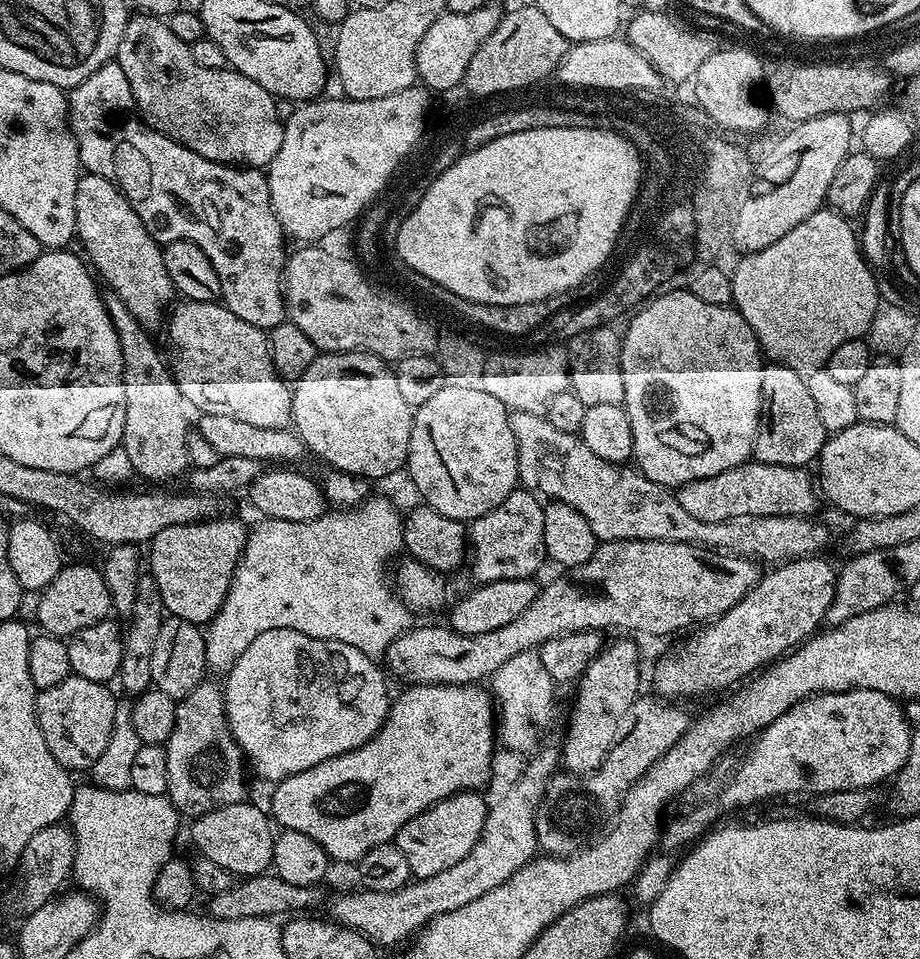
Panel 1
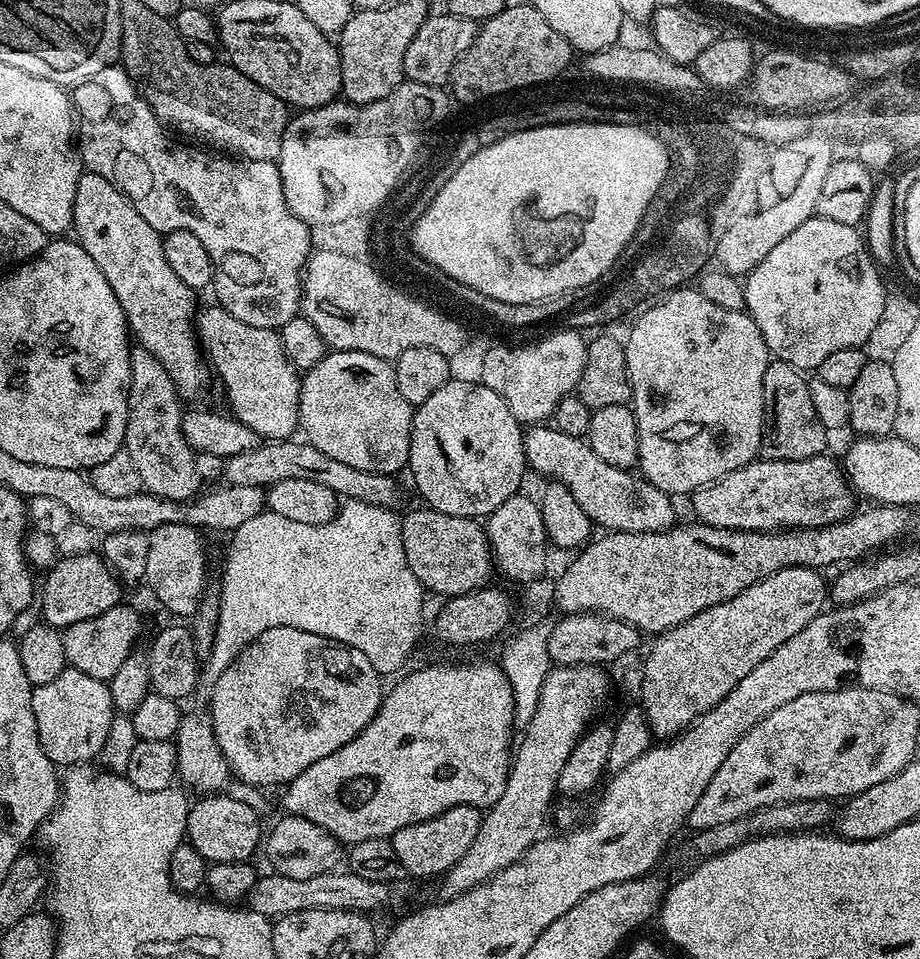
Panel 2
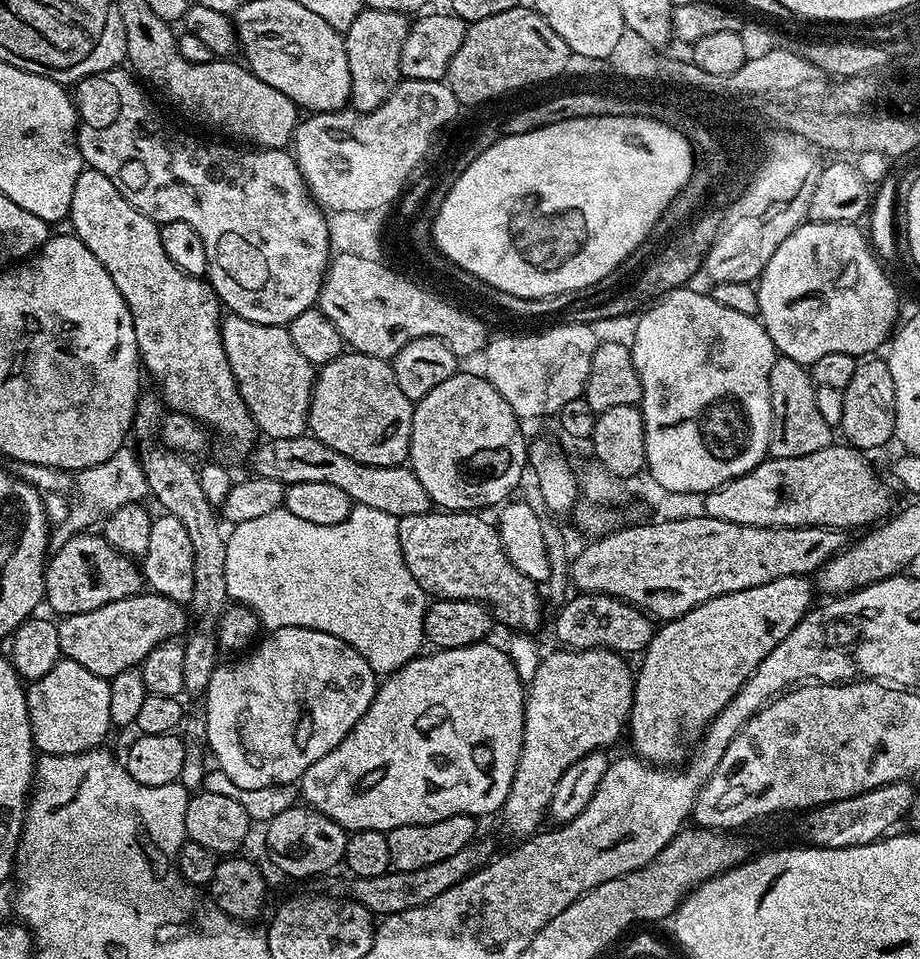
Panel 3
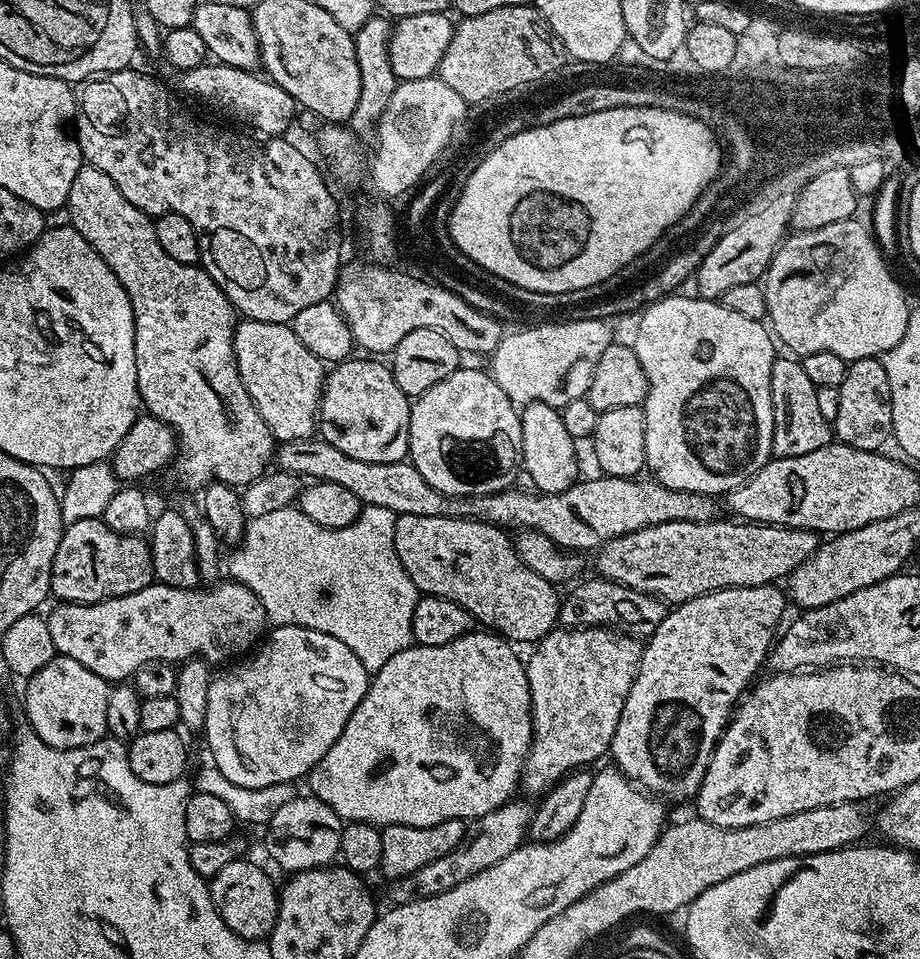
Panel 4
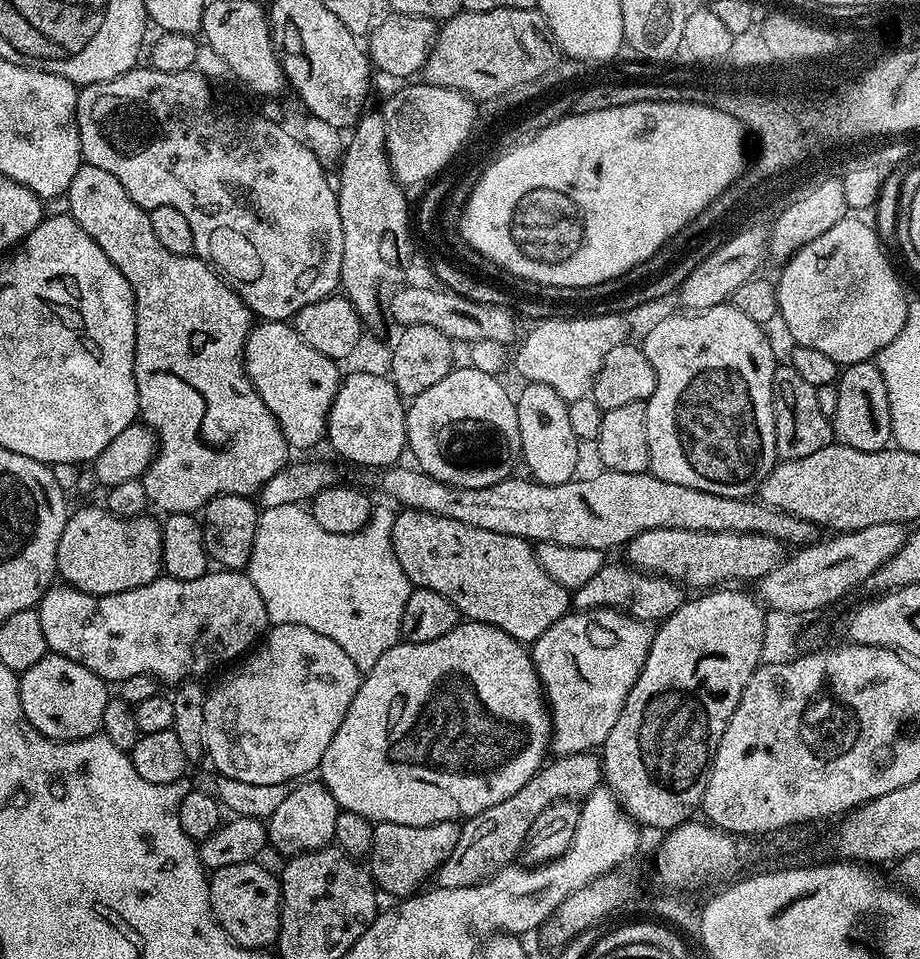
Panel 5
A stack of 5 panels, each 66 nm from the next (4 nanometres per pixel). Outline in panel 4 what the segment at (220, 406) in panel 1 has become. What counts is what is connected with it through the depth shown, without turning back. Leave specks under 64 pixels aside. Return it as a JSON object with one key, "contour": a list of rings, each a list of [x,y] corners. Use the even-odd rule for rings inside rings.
{"contour":[[[241,319],[236,325],[234,334],[234,354],[238,374],[242,378],[242,386],[246,386],[246,394],[250,394],[266,426],[270,426],[273,441],[309,439],[318,428],[320,397],[326,379],[326,368],[319,358],[310,354],[310,350],[306,350],[306,346],[302,346],[298,334],[294,334],[291,323],[275,324]]]}

